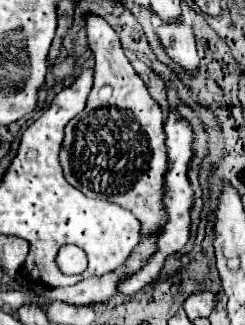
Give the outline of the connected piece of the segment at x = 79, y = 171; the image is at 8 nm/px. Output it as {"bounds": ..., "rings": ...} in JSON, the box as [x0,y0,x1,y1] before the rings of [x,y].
{"bounds":[32,16,168,304],"rings":[[[86,16],[88,44],[94,54],[94,84],[88,96],[86,108],[72,118],[66,126],[66,138],[60,152],[60,164],[64,168],[66,180],[90,198],[100,198],[116,202],[128,208],[142,224],[140,244],[132,250],[126,264],[108,272],[100,278],[80,280],[68,288],[40,288],[34,286],[32,292],[38,296],[48,296],[50,300],[60,300],[66,304],[100,304],[110,300],[118,292],[120,279],[138,272],[150,254],[156,250],[158,234],[168,222],[164,212],[164,174],[168,172],[168,148],[164,134],[164,114],[162,108],[152,100],[148,88],[134,72],[128,62],[116,32],[100,18]]]}

